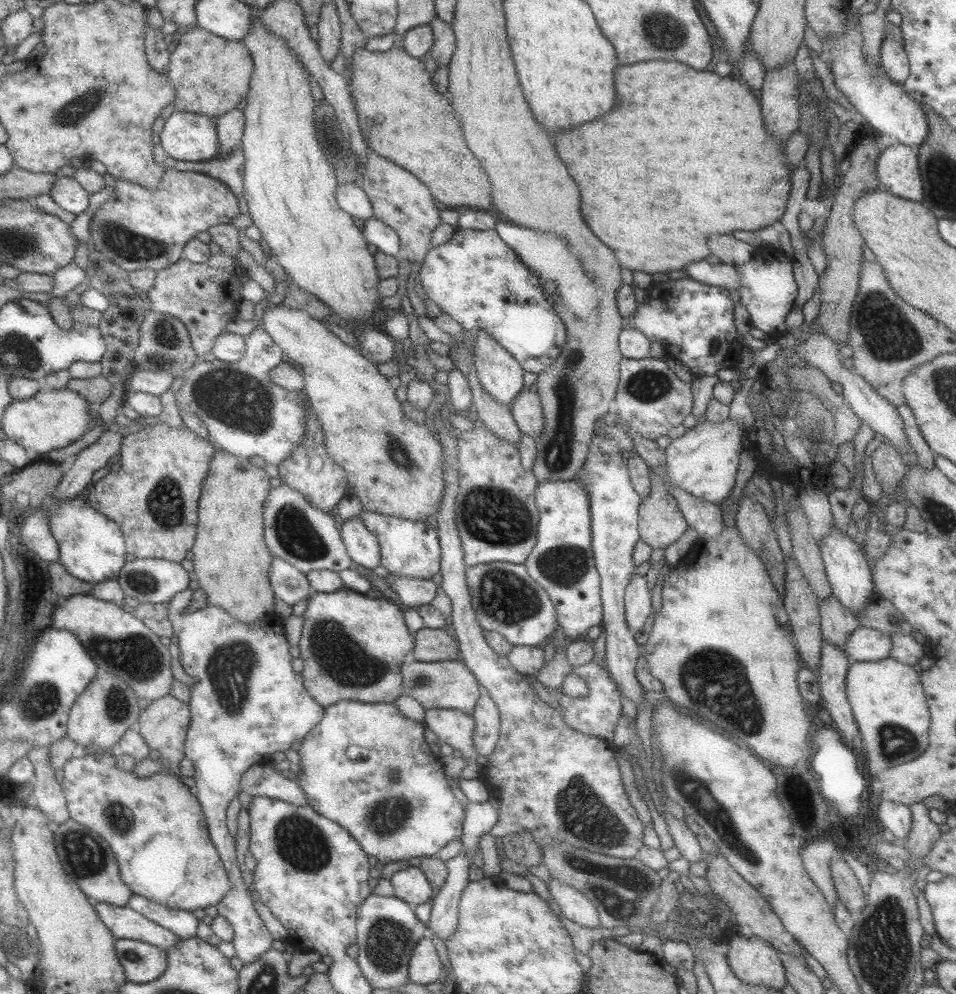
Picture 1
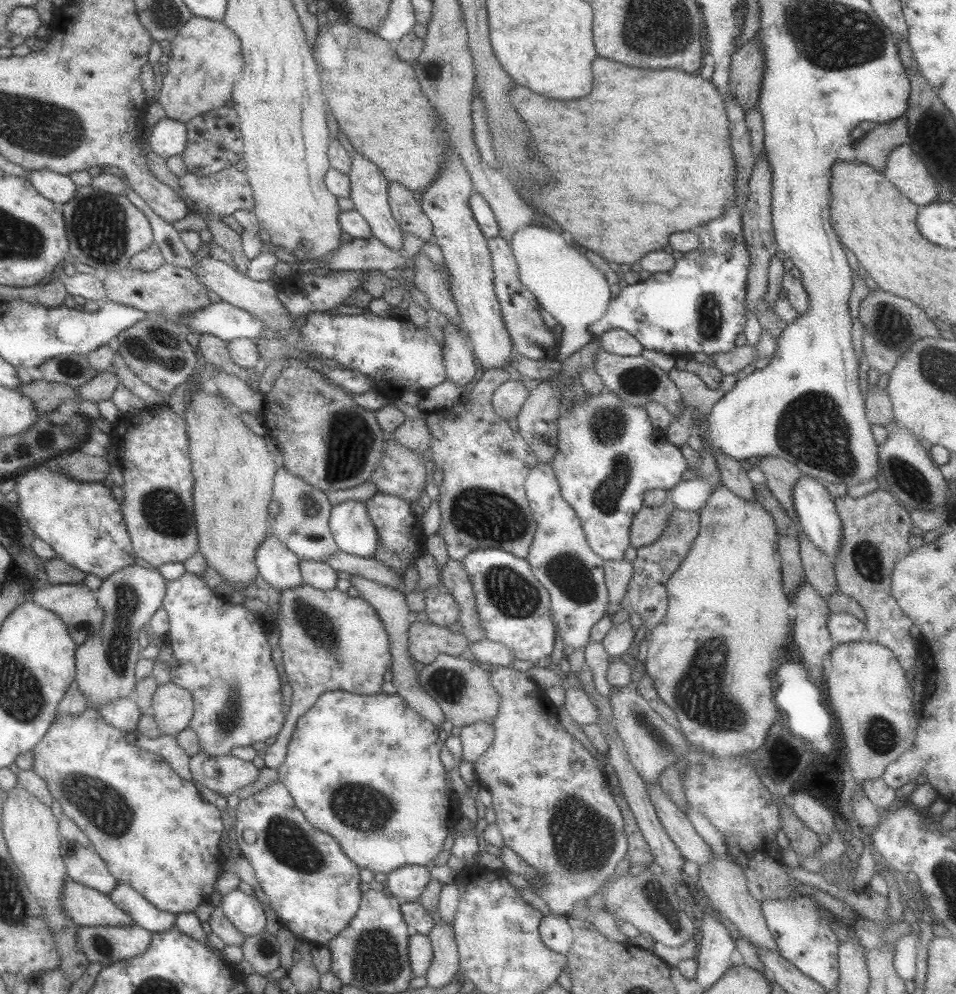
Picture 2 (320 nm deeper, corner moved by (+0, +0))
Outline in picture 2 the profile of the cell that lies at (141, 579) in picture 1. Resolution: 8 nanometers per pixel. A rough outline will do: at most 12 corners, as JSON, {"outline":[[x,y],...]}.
{"outline":[[130,565],[96,591],[97,633],[76,650],[90,709],[135,690],[138,634],[166,579]]}

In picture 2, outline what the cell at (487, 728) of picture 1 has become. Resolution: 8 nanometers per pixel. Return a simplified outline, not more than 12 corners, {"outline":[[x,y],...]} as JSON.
{"outline":[[475,722],[461,727],[466,762],[476,762],[494,742],[495,726]]}

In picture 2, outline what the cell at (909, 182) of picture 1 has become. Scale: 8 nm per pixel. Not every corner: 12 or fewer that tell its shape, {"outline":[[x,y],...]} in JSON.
{"outline":[[908,142],[883,173],[919,207],[938,198],[936,181]]}

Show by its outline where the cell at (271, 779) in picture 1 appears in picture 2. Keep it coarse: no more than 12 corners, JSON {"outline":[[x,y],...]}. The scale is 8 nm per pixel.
{"outline":[[195,754],[192,779],[225,798],[256,782],[252,761]]}

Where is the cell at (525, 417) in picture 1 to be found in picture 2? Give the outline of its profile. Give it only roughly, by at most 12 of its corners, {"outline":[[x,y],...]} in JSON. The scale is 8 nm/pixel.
{"outline":[[508,379],[494,391],[496,414],[515,419],[530,393]]}

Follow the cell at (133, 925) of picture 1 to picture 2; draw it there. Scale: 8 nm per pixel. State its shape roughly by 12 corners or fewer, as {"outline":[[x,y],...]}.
{"outline":[[65,878],[59,905],[80,927],[131,925],[106,893]]}

